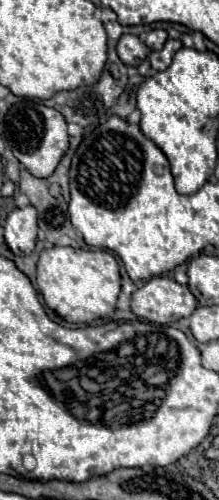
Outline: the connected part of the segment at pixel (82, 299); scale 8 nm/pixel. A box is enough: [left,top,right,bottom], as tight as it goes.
[37,246,121,324]

